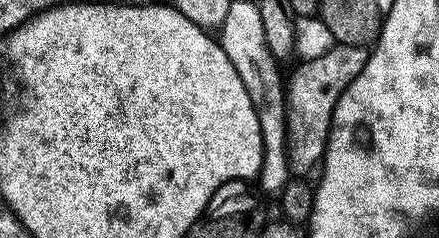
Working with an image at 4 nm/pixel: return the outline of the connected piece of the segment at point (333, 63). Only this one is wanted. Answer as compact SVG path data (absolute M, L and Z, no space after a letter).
M337 45L332 48L332 51L329 53L322 55L321 57L313 58L313 59L305 59L302 60L298 65L299 68L296 69L295 72L291 75L291 81L289 83L289 89L287 91L286 88L286 102L288 103L289 110L287 111L287 131L289 134L289 162L294 168L296 172L299 173L307 173L303 171L307 171L310 169L310 167L318 168L320 164L323 162L323 156L327 153L327 138L331 136L331 122L333 121L333 117L335 116L335 110L337 109L337 101L343 94L345 93L345 89L348 87L349 84L352 83L356 79L357 76L361 73L361 69L365 69L365 65L367 64L367 57L368 57L369 51L366 46L362 47L354 47L353 45Z

